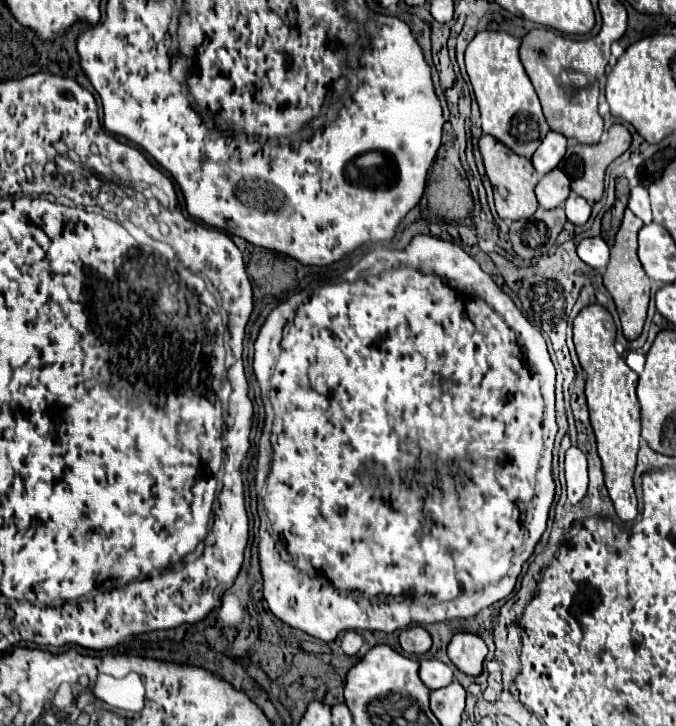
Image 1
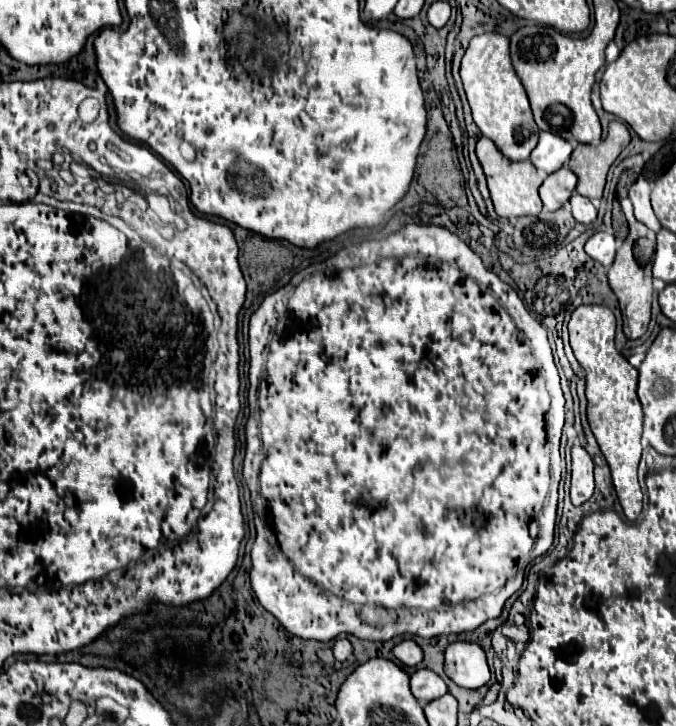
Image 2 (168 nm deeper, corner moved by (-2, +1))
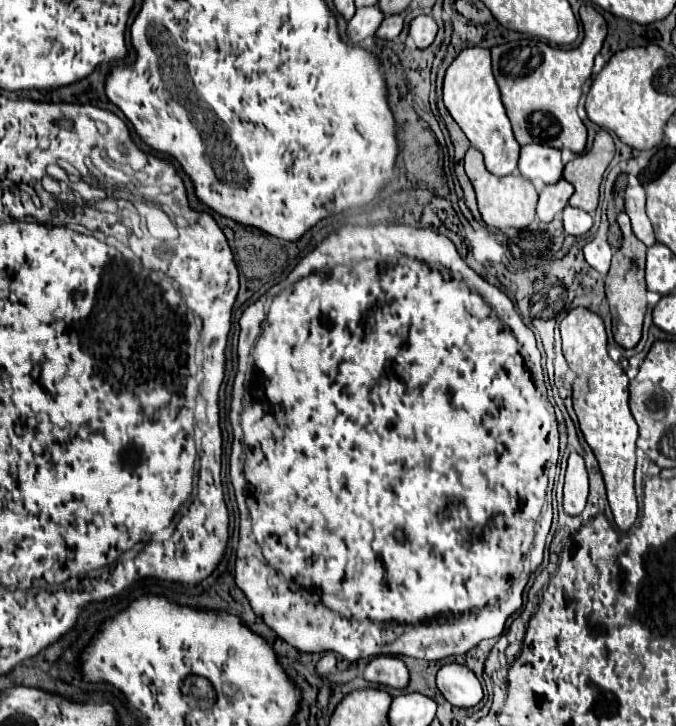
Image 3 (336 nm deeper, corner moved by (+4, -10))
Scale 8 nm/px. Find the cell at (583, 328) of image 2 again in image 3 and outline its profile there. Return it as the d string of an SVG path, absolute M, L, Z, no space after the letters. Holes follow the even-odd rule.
M576 307L572 309L560 323L562 333L562 349L564 357L570 365L570 369L576 373L574 385L572 385L572 399L574 399L574 411L580 423L580 431L594 451L600 471L606 481L608 491L608 503L614 515L614 523L620 531L627 532L636 517L638 517L638 503L634 495L634 465L636 465L636 437L638 437L638 425L628 409L628 377L618 367L606 347L606 329L604 321L584 309Z

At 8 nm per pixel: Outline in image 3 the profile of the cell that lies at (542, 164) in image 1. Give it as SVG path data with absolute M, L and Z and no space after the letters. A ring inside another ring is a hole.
M540 143L524 145L520 151L518 171L522 177L530 179L536 191L540 193L543 185L558 183L562 177L562 155L554 147L544 147Z

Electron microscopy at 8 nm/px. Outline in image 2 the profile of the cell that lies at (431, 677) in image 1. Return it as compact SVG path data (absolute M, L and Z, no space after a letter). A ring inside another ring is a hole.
M418 668L410 678L410 690L414 692L414 698L420 704L428 704L430 700L436 700L448 692L444 680L436 676L428 668Z

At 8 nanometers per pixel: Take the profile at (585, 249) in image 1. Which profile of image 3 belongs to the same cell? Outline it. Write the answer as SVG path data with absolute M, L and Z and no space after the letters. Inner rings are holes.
M594 237L584 245L584 257L590 267L594 267L600 275L606 275L610 269L610 259L612 259L612 249L606 241L606 237Z

